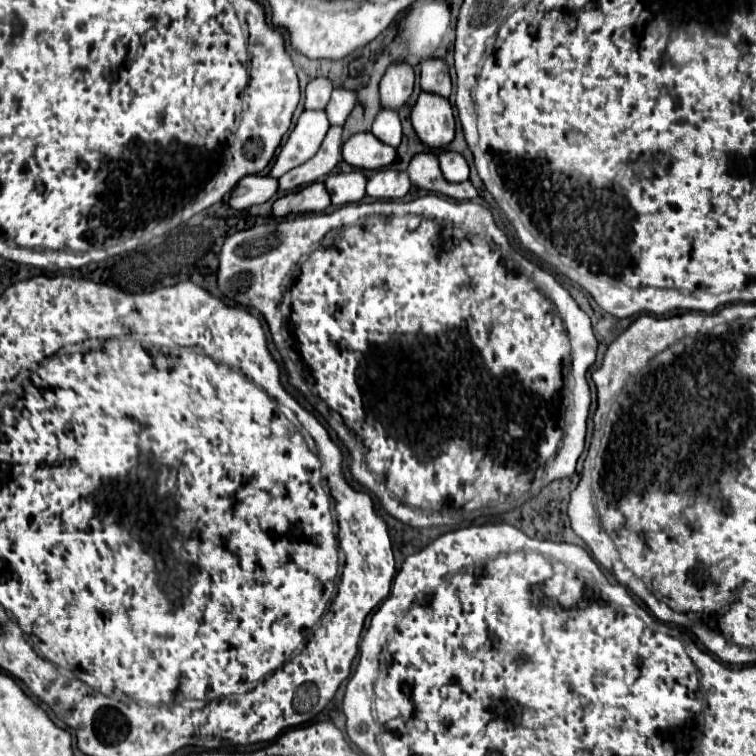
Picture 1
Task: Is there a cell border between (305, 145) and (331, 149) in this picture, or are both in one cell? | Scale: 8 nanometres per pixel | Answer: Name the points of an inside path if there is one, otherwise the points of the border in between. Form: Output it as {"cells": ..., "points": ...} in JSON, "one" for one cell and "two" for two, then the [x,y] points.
{"cells":"two","points":[[278,180],[285,173],[291,171],[291,169],[296,169],[299,165],[306,163],[316,155],[316,152],[319,151],[325,140],[330,126]]}

